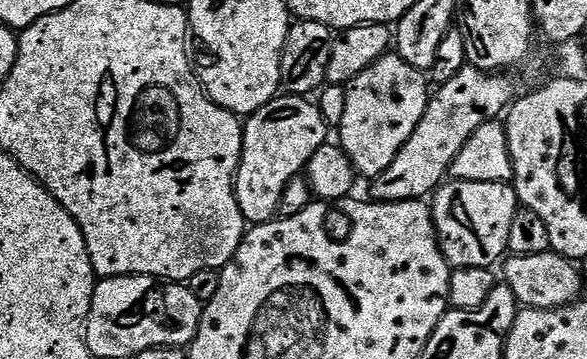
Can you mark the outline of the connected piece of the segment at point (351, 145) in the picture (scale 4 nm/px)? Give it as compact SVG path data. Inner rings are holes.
M389 53L383 55L378 61L374 61L374 65L370 65L362 73L358 73L358 77L347 84L346 90L348 93L346 113L338 128L339 146L343 147L344 152L350 157L350 161L361 176L378 176L386 169L390 169L390 165L394 161L394 157L398 157L402 145L414 133L418 121L422 121L430 98L429 80L426 78L425 72L414 69L414 65L406 65L406 61L402 61L400 55Z

